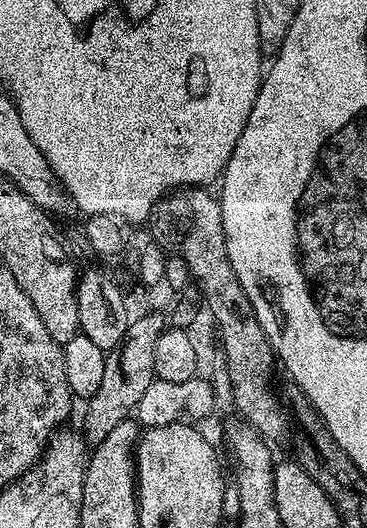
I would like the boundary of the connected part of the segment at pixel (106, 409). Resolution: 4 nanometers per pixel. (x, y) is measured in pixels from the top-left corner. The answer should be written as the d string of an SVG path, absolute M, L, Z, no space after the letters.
M143 315L136 323L134 320L128 326L127 336L107 355L101 386L85 403L87 412L83 415L81 431L88 444L94 445L105 441L105 437L109 437L109 432L138 408L145 389L149 389L149 385L156 380L153 357L157 354L157 337L161 337L164 329L164 316L162 319L159 315Z

